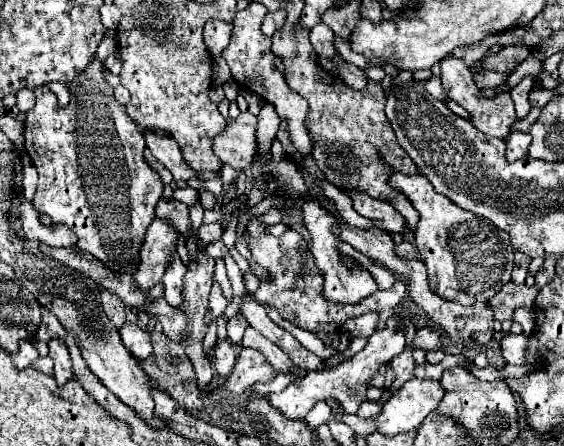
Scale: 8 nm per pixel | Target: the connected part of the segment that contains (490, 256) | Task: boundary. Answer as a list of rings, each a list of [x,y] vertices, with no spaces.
[[[393,171],[389,185],[401,191],[421,213],[421,229],[415,229],[415,245],[427,265],[429,287],[439,297],[461,305],[473,305],[475,301],[487,303],[511,279],[513,247],[505,231],[439,195],[423,173],[405,175]]]

